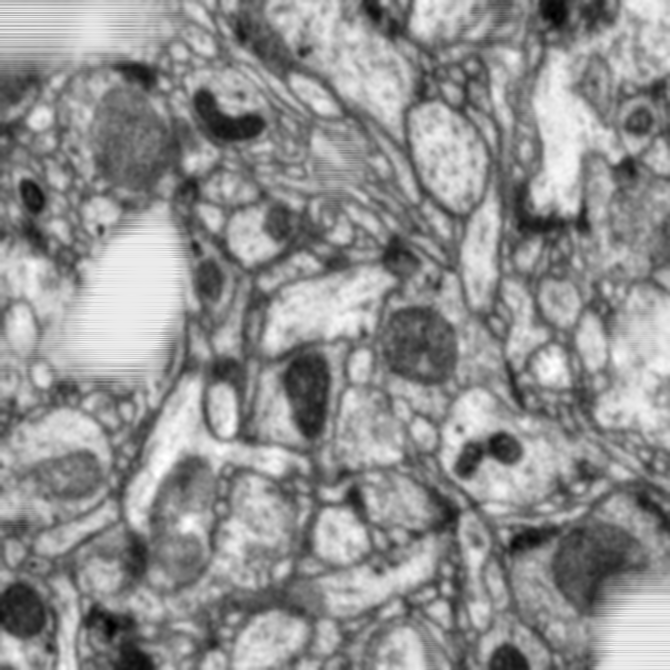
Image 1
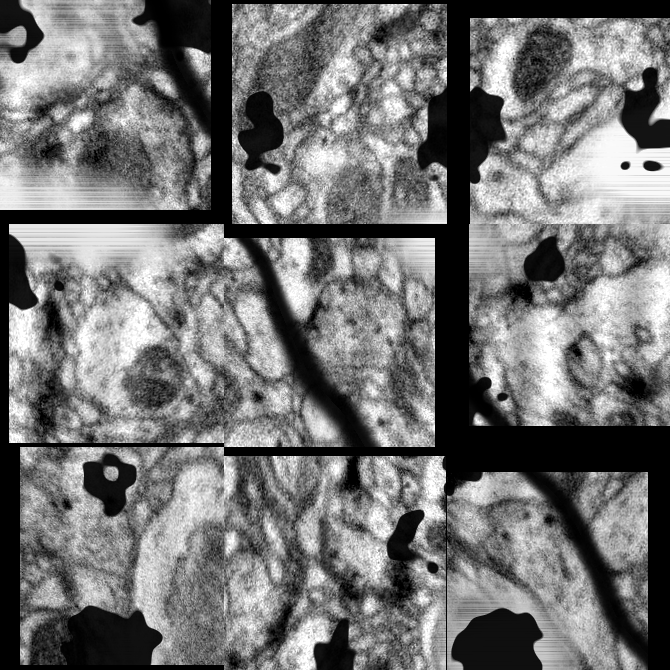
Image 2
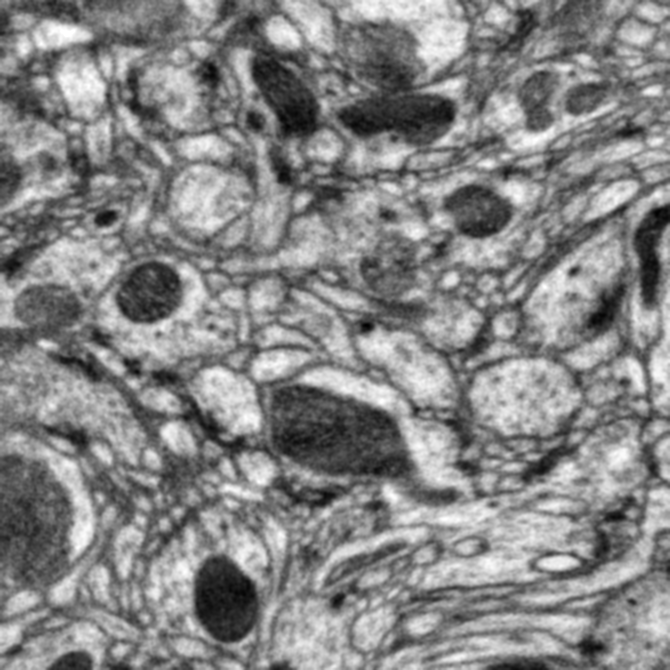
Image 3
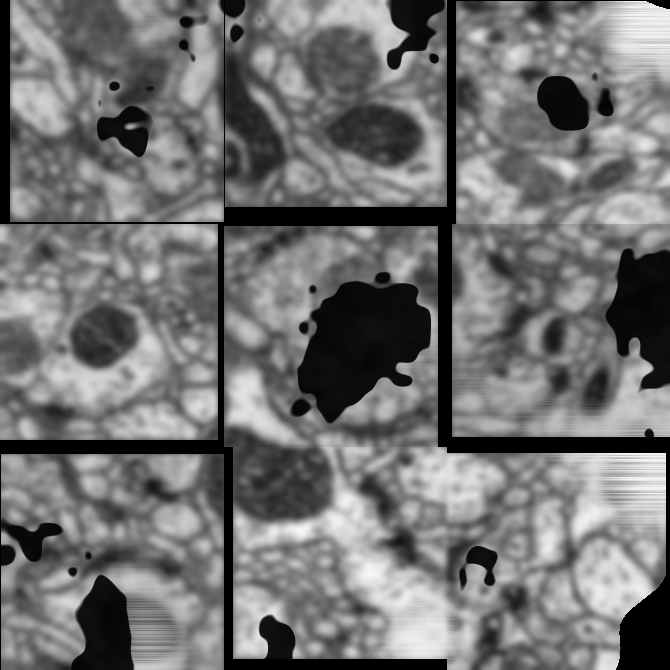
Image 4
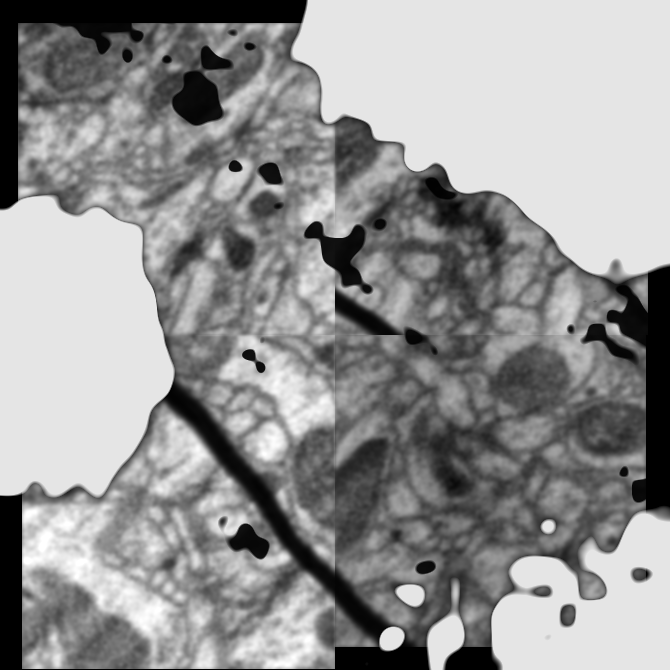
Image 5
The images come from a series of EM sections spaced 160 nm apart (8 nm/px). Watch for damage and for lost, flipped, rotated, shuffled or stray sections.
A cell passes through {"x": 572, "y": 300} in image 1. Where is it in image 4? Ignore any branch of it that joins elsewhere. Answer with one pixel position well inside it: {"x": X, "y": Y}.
{"x": 181, "y": 521}

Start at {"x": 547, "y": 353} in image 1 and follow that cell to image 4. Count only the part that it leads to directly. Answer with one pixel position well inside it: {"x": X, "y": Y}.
{"x": 154, "y": 435}

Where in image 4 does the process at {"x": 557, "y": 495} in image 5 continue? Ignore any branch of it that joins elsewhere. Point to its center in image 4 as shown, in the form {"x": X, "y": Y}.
{"x": 299, "y": 179}

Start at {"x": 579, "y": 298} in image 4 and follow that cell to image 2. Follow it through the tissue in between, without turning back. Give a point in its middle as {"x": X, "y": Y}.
{"x": 507, "y": 594}

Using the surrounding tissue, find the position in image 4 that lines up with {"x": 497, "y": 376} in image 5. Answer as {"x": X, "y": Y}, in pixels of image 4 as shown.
{"x": 314, "y": 25}

